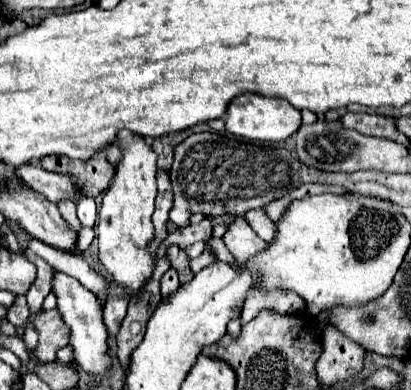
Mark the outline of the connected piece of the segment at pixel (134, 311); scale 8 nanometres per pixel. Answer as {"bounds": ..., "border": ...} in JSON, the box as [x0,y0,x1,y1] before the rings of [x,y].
{"bounds":[116,258,170,372],"border":[[[158,258],[154,276],[148,280],[146,288],[140,292],[142,296],[136,296],[130,300],[128,306],[128,314],[120,326],[120,332],[116,336],[118,340],[118,360],[126,372],[128,364],[130,364],[130,356],[134,352],[134,348],[142,342],[144,332],[146,332],[146,322],[150,320],[150,316],[154,314],[154,304],[158,304],[160,300],[160,276],[170,268],[170,260],[168,258]]]}

